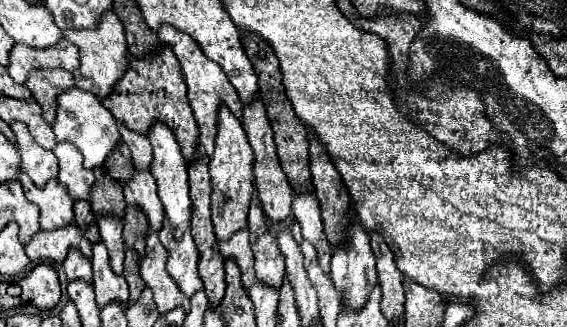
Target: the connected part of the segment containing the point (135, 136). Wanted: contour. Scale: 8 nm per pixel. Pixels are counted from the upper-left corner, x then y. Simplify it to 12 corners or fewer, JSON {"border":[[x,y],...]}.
{"border":[[119,122],[135,168],[147,170],[153,158],[147,134]]}

